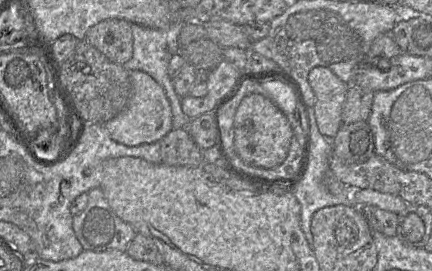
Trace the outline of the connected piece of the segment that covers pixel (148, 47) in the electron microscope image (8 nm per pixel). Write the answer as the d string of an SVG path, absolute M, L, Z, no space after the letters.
M185 22L172 23L167 29L153 29L131 23L133 34L133 56L123 67L127 71L140 70L149 74L165 91L173 114L173 129L187 129L190 119L184 114L181 106L182 98L175 92L172 78L168 74L168 66L172 56L179 52L178 38Z

